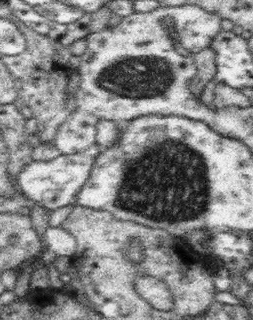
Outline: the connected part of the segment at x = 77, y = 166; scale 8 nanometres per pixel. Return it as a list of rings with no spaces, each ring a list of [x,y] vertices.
[[[95,143],[86,151],[74,155],[60,155],[50,161],[33,160],[18,173],[18,185],[27,197],[40,207],[44,208],[47,213],[52,213],[60,207],[75,205],[78,201],[78,191],[86,185],[90,177],[91,169],[96,156],[102,148]]]

